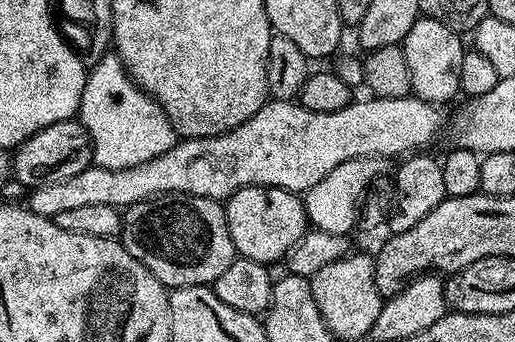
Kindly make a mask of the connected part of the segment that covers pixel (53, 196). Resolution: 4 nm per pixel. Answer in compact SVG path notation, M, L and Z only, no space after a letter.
M402 96L401 98L366 98L356 99L346 104L341 110L332 112L314 112L298 102L272 99L261 106L253 118L241 122L233 130L220 136L205 138L183 138L174 144L165 154L153 158L149 162L141 162L141 166L129 166L125 170L109 170L92 166L81 170L81 174L73 174L73 178L65 178L65 182L49 182L40 188L30 189L26 197L26 207L33 214L41 214L54 218L64 210L74 210L80 206L113 206L126 210L132 204L142 200L153 200L164 194L182 194L185 196L204 196L210 200L226 201L237 190L258 184L268 188L284 188L296 194L306 194L329 170L341 166L349 158L362 156L402 157L412 150L423 150L427 143L439 132L443 124L443 116L430 100L421 100L418 96Z

